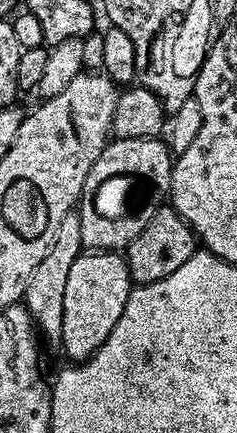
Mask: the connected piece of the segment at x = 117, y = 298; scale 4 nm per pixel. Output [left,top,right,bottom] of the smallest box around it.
[60,251,132,364]

